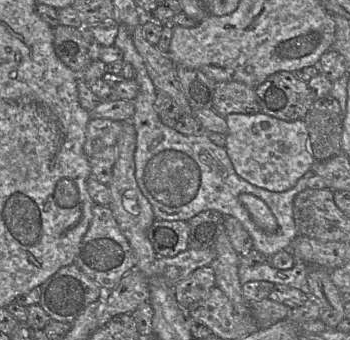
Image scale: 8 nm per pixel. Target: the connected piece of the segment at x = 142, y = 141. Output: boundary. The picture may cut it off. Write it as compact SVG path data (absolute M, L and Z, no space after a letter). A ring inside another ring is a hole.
M119 25L114 46L123 52L123 61L131 64L136 73L135 81L139 86L139 92L132 100L135 113L131 119L136 131L135 177L141 192L152 205L155 219L188 221L202 211L217 210L224 216L232 216L240 221L252 238L253 249L268 257L279 251L288 250L290 243L297 236L293 200L298 193L307 188L308 180L315 175L313 171L308 170L291 189L283 192L268 191L248 183L235 172L225 148L215 145L208 136L183 135L160 121L155 110L157 90L134 46L127 25ZM243 193L252 194L267 204L278 224L274 234L267 234L254 224L239 201L239 196Z

